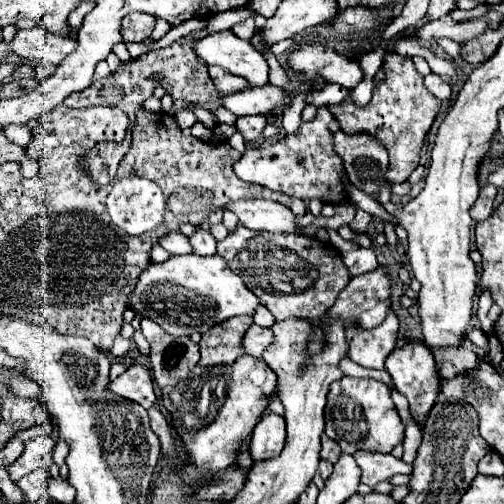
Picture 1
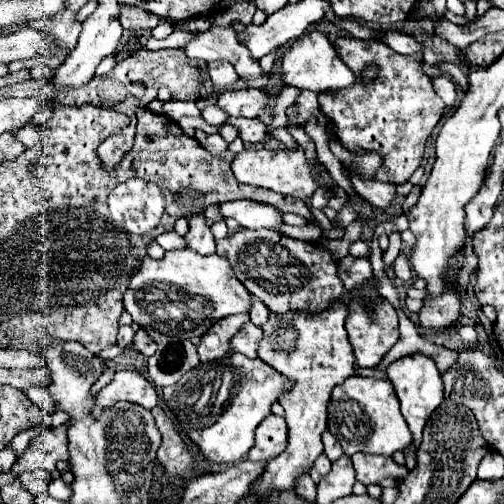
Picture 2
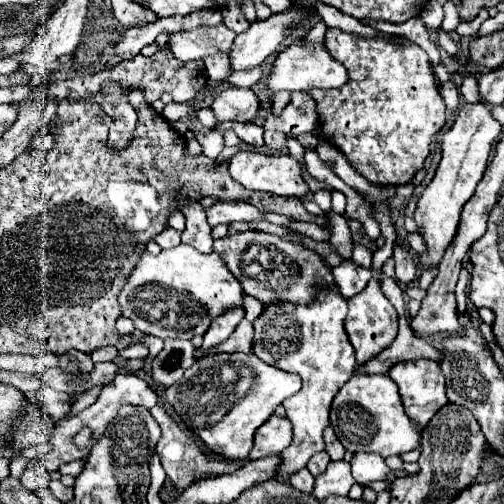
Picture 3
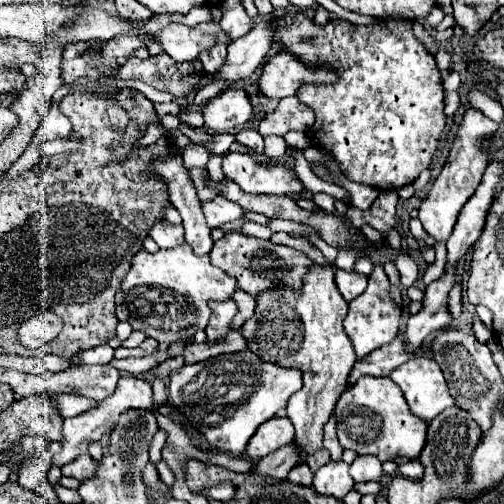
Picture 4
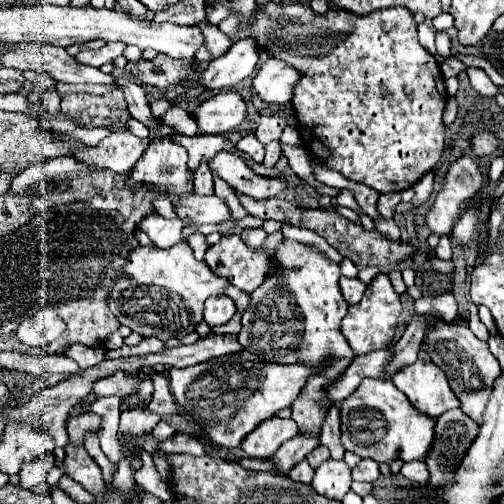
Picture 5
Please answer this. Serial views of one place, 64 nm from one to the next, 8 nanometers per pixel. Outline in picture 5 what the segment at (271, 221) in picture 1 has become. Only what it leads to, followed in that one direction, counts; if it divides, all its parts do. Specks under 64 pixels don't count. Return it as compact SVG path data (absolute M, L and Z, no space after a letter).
M182 196L180 204L176 206L176 214L180 218L188 216L196 224L220 224L230 220L230 208L218 196Z

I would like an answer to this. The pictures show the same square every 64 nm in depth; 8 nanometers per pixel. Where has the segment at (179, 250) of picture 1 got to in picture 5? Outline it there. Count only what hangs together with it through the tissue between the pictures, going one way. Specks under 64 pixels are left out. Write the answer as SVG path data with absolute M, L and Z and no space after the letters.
M150 214L142 222L140 228L160 248L170 248L170 246L174 246L174 244L178 244L178 242L184 240L182 238L182 228L184 228L182 220L166 220L166 218L158 216L158 214Z

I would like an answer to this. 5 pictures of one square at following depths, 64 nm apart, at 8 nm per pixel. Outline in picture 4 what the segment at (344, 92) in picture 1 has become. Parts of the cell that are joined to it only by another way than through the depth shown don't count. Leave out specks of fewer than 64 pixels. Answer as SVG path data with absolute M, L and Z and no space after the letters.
M290 96L290 98L282 98L278 108L262 118L258 132L262 136L268 134L284 136L290 130L306 132L312 126L314 126L314 110L308 104L304 104L298 96Z

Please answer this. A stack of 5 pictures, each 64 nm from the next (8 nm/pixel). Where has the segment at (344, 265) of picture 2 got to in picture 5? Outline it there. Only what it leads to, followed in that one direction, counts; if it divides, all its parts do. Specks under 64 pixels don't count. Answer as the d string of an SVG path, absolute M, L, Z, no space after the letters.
M342 276L340 278L340 288L342 288L344 300L348 304L356 304L360 300L360 296L364 294L366 284L362 280L358 280L358 278L346 278L346 276Z

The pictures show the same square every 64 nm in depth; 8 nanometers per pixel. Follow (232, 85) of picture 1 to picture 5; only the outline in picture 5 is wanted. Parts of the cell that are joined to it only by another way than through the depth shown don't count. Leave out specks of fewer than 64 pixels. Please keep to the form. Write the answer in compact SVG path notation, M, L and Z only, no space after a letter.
M200 22L200 28L204 28L204 36L206 36L206 44L200 48L200 52L196 54L196 58L200 62L204 62L204 66L208 66L212 60L224 56L228 52L228 48L232 46L232 40L222 34L216 26L212 26L210 22Z

